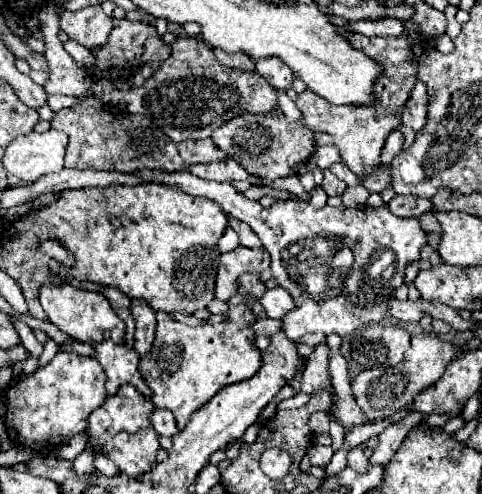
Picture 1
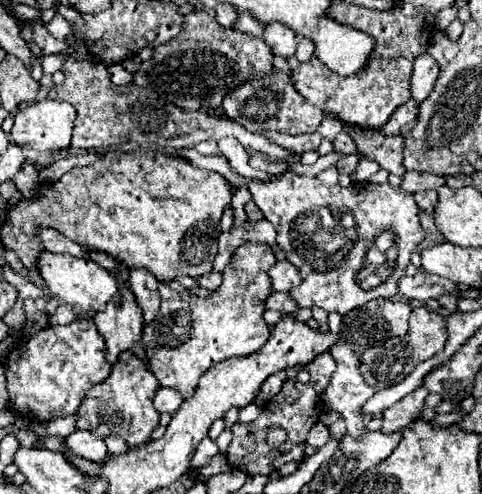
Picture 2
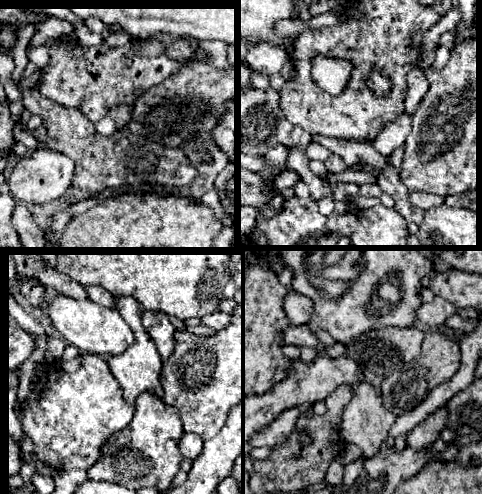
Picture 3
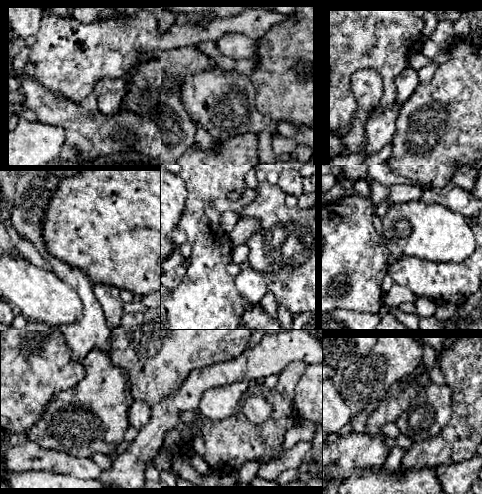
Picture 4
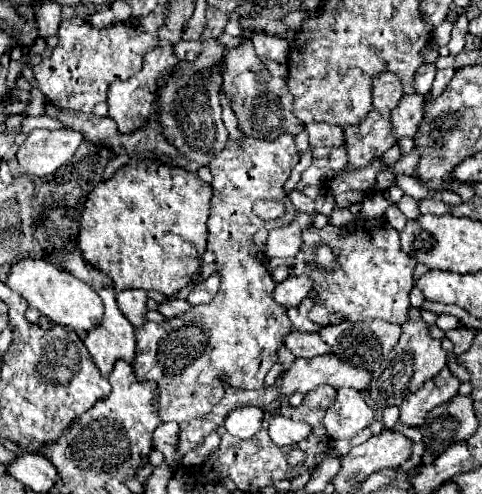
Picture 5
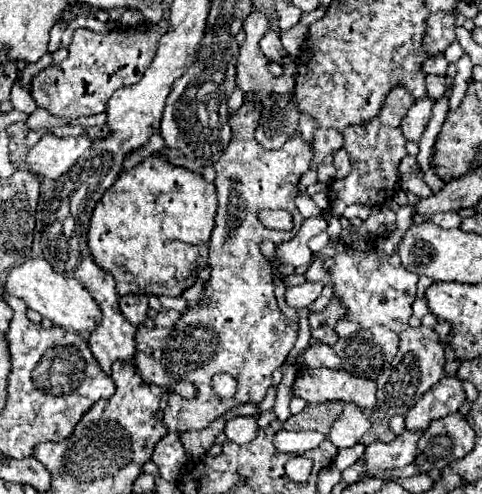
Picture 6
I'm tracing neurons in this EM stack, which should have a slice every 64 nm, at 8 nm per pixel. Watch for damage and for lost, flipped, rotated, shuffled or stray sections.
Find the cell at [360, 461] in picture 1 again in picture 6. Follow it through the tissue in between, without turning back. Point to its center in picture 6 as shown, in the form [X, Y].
[353, 425]

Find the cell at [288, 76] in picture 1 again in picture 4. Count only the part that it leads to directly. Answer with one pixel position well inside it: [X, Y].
[236, 46]

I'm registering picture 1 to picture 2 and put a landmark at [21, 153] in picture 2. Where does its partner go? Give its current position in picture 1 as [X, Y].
[15, 182]

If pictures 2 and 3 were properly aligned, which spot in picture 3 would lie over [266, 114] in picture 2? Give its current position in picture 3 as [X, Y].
[258, 142]

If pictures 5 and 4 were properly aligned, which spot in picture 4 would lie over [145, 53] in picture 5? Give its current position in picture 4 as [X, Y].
[129, 47]

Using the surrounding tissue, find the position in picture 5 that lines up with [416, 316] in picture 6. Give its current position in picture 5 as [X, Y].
[411, 305]

